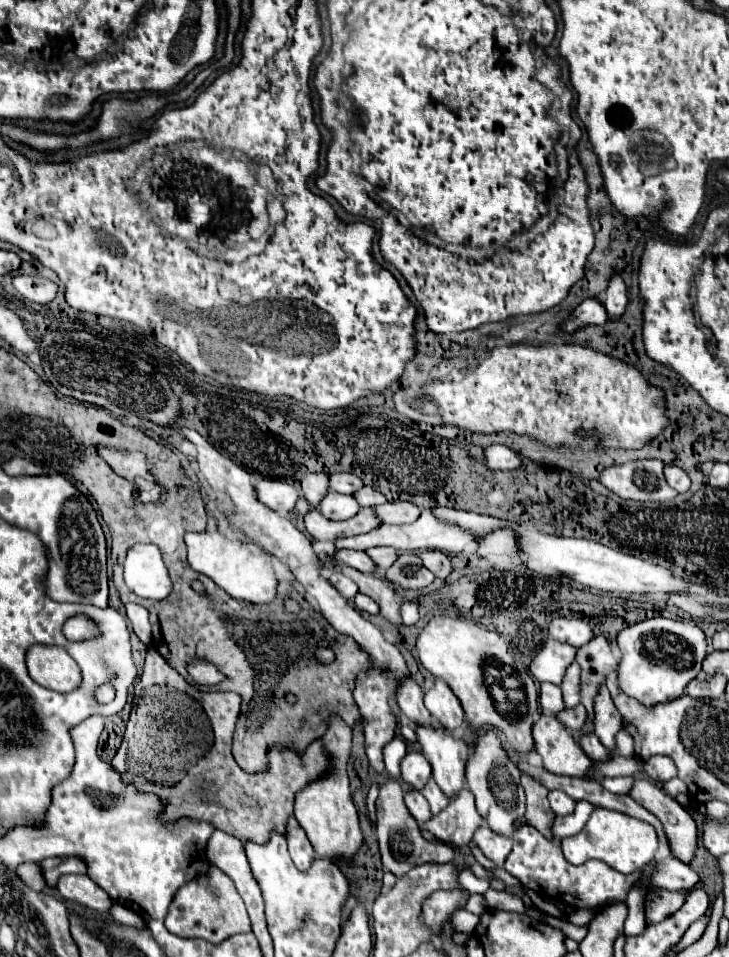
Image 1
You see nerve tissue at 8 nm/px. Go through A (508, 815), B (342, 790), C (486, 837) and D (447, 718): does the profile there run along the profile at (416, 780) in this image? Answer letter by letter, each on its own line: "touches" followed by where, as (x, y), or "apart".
A: apart
B: apart
C: apart
D: apart

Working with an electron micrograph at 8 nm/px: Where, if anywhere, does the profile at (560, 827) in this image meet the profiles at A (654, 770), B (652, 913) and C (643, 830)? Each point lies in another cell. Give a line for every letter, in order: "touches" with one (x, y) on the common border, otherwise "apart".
A: apart
B: apart
C: touches (581, 828)

